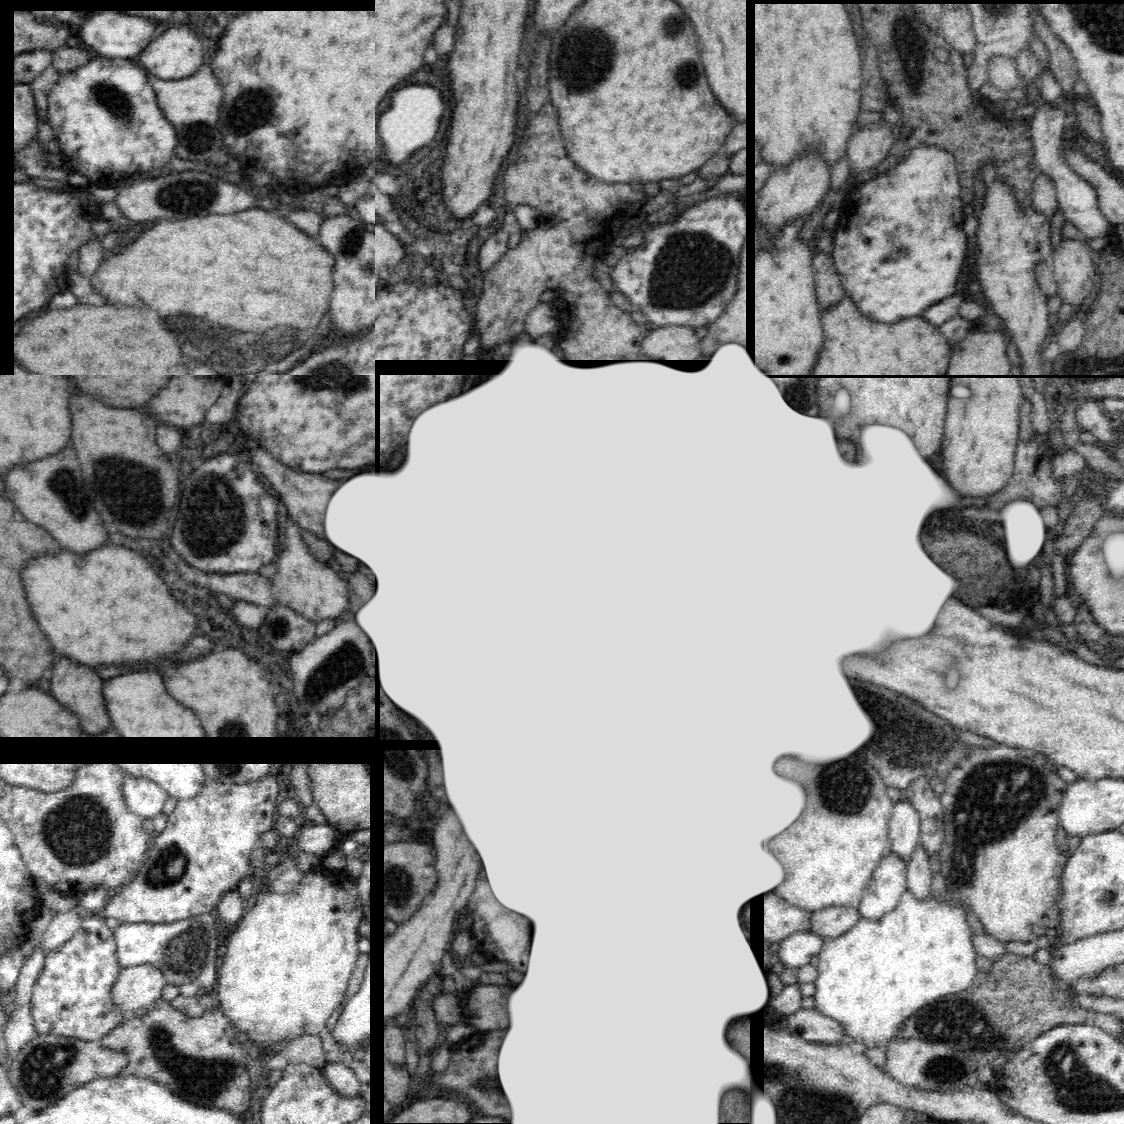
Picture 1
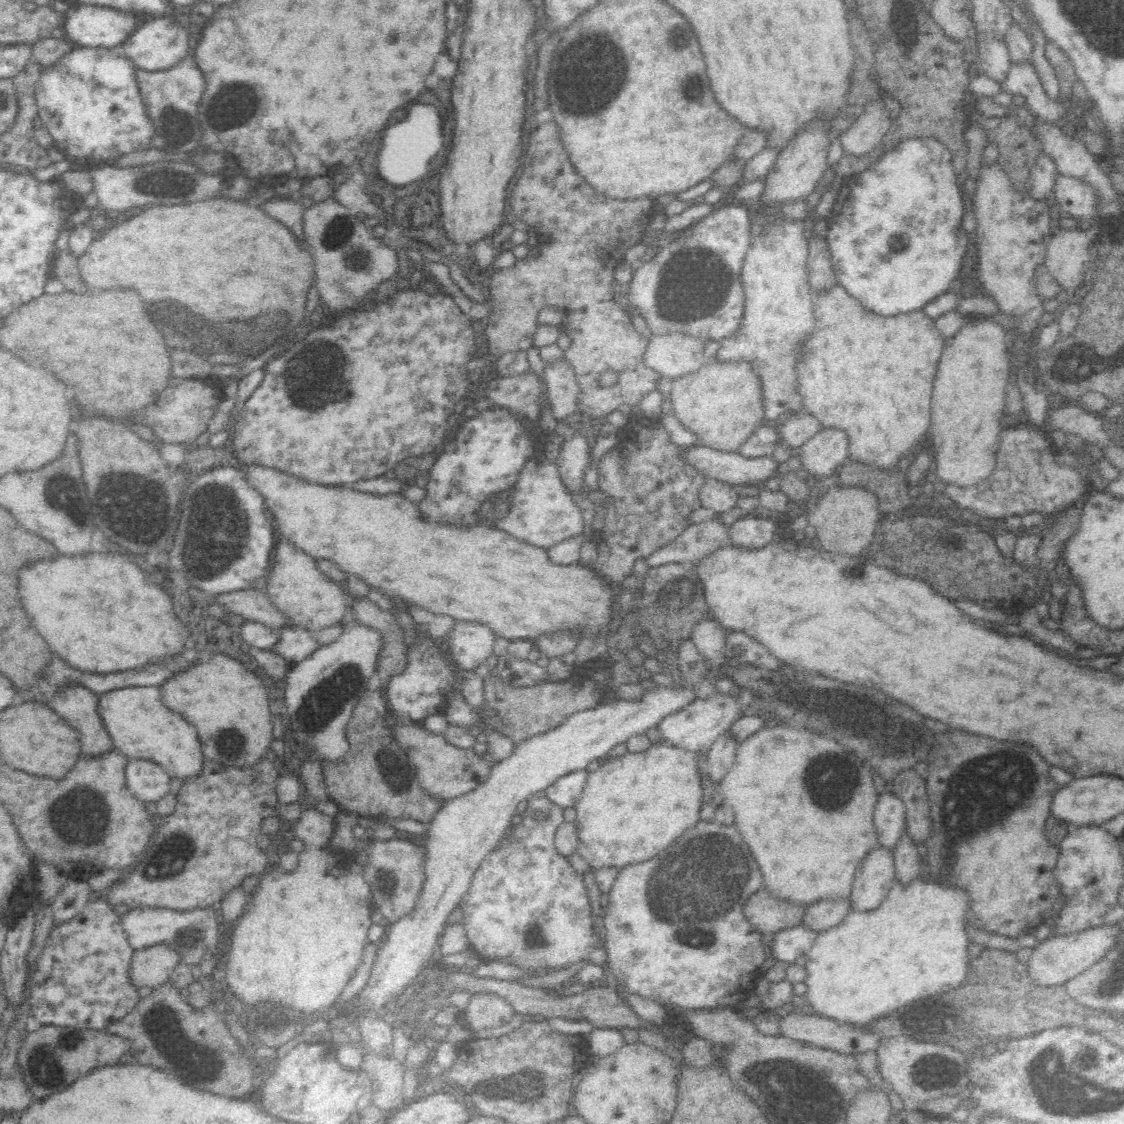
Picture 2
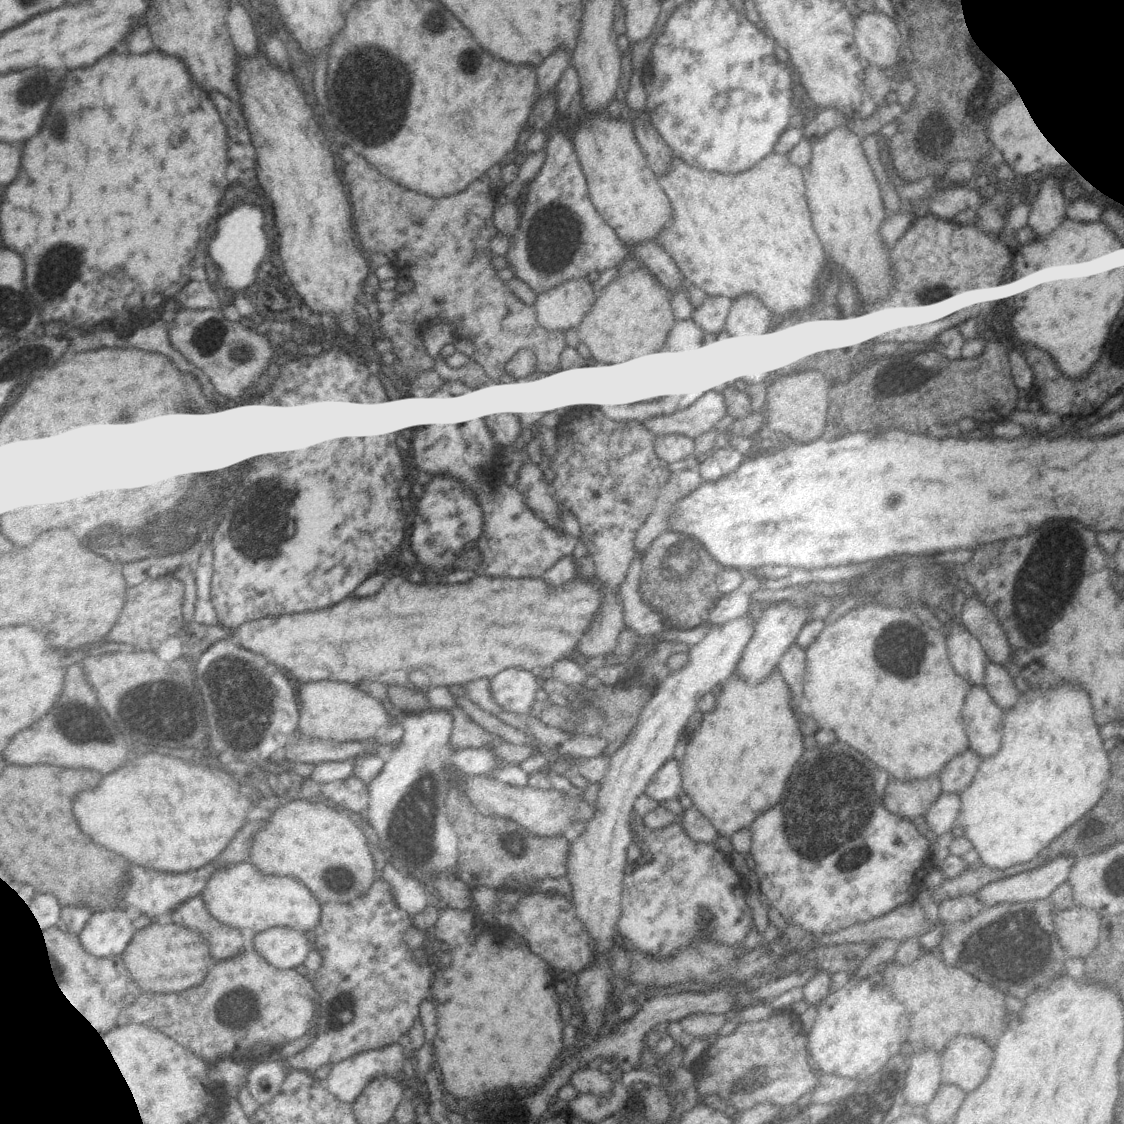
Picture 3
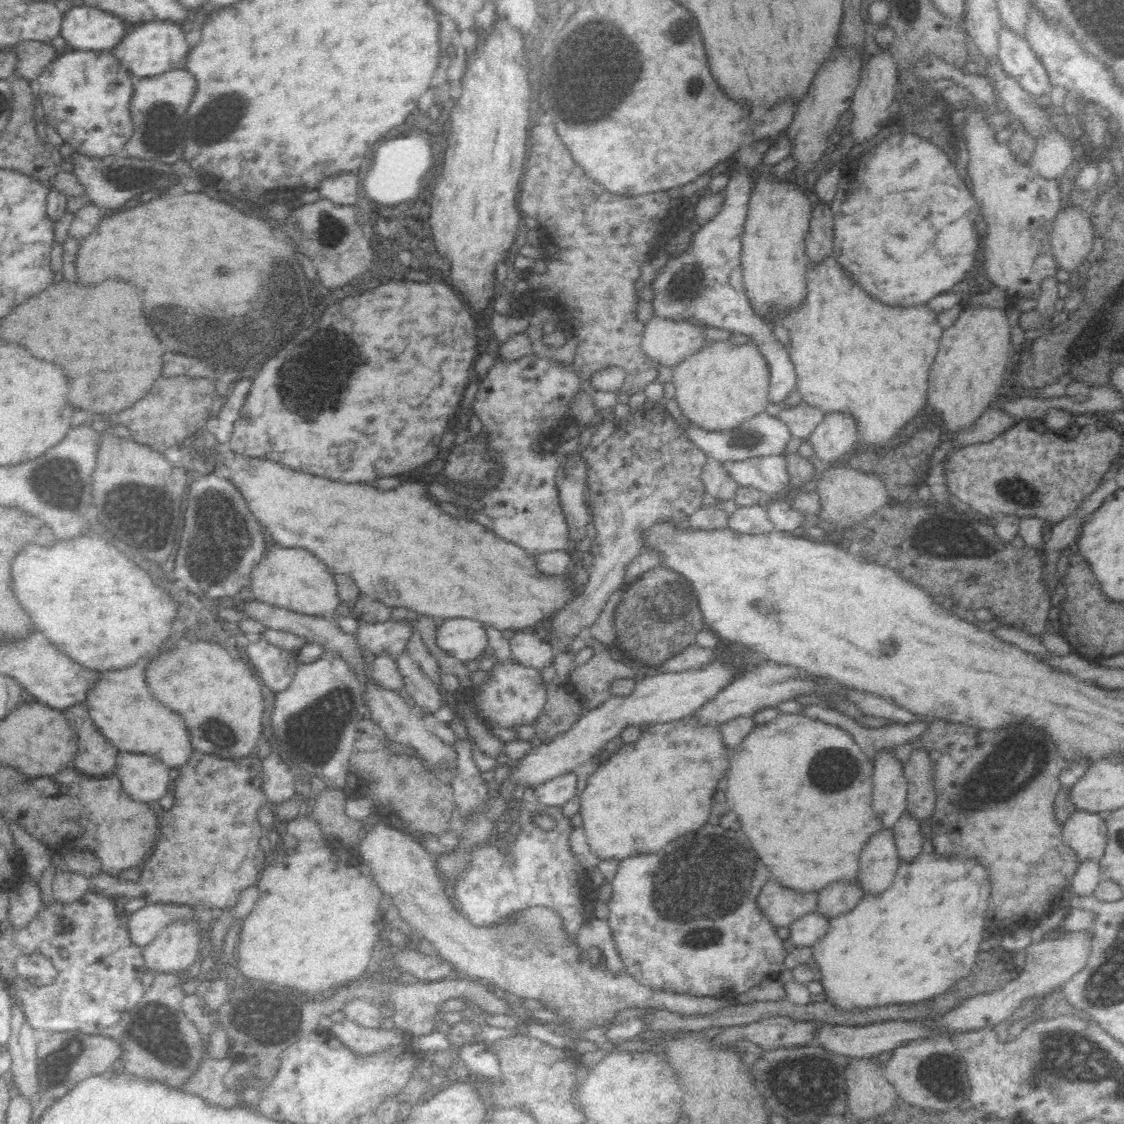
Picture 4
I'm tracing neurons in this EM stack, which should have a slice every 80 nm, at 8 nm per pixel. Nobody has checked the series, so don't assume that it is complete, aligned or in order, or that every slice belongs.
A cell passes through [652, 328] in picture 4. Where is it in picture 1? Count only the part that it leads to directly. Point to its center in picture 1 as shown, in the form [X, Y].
[669, 347]

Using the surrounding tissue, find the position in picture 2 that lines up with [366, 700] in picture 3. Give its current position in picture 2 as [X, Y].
[329, 586]

